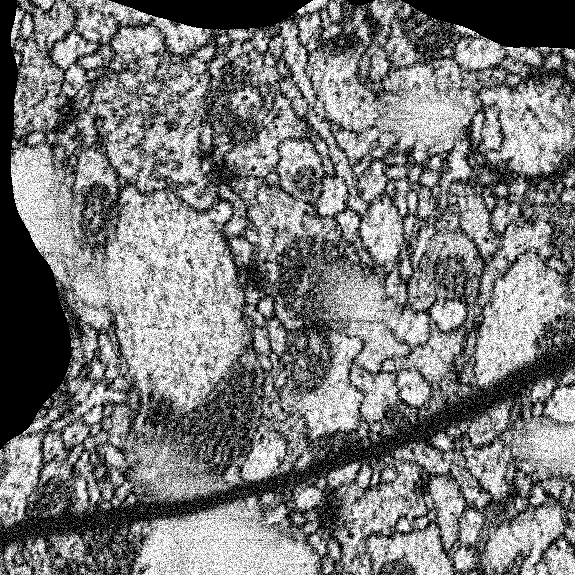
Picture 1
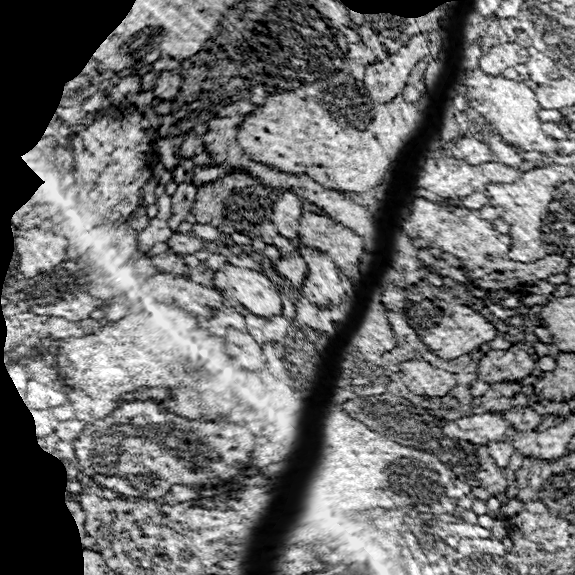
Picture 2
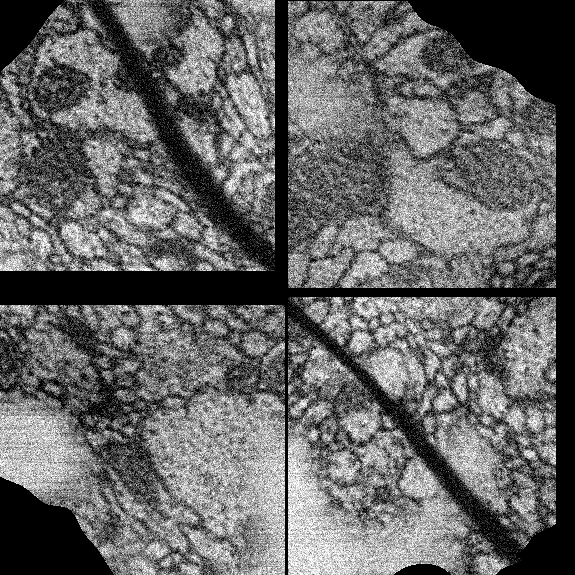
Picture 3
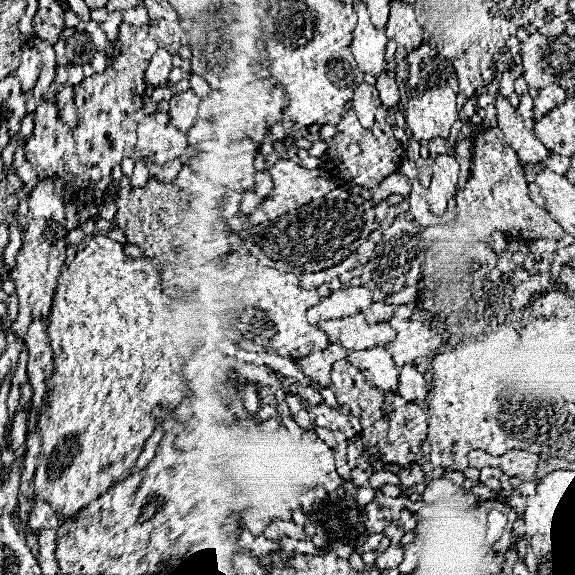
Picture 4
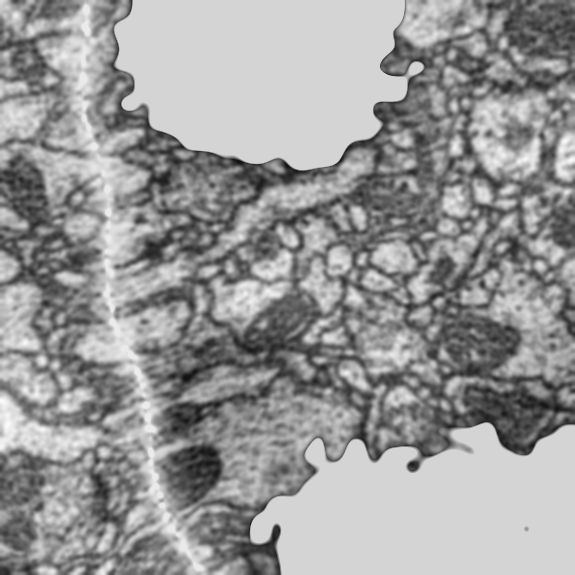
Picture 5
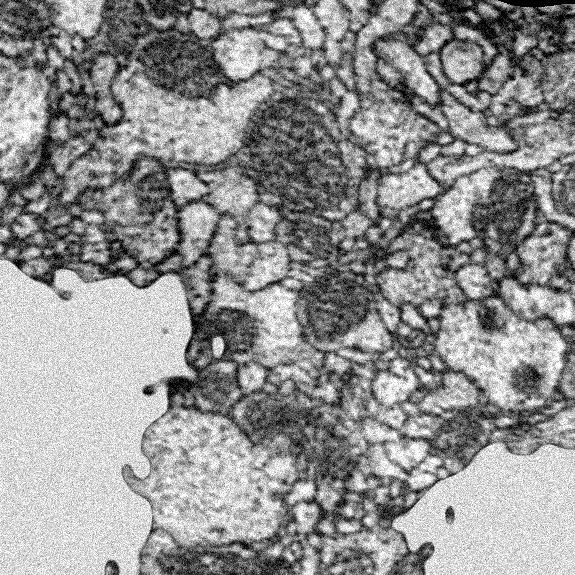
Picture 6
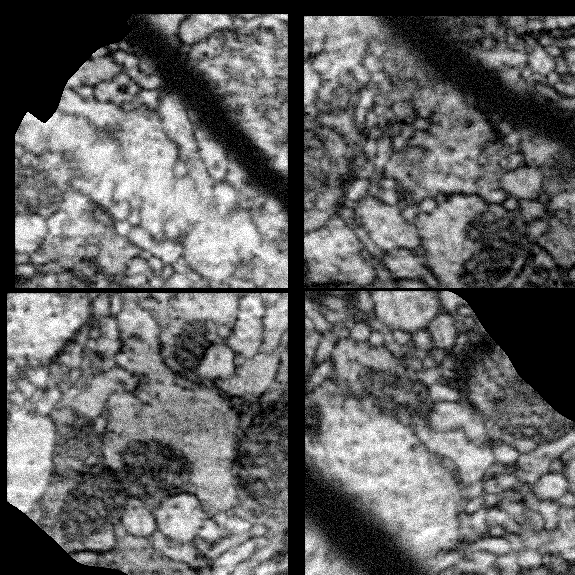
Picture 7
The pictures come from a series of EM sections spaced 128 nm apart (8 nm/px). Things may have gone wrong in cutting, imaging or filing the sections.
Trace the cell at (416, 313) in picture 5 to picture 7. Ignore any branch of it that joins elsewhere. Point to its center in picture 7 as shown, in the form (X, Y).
(223, 194)

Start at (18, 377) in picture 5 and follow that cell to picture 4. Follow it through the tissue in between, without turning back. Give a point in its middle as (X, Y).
(260, 104)

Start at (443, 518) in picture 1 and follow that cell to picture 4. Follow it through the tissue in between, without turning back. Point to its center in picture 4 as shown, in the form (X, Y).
(445, 169)

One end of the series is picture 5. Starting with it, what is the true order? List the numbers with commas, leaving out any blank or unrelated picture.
5, 2, 1, 7, 6, 3, 4

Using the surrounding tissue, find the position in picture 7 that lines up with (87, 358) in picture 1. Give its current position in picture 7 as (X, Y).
(491, 443)

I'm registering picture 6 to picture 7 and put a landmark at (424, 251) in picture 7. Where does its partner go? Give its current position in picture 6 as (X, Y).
(456, 184)

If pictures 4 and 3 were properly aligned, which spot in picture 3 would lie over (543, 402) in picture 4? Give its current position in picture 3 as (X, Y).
(508, 161)

